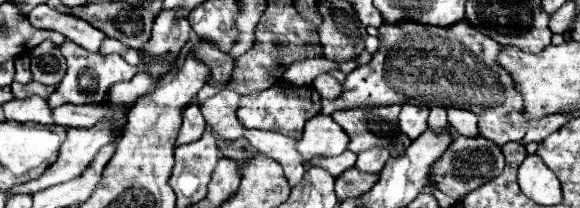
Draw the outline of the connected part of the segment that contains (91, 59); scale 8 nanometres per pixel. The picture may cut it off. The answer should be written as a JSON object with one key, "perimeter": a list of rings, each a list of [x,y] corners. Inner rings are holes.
{"perimeter":[[[64,41],[60,45],[56,45],[58,51],[66,57],[66,75],[62,79],[62,83],[56,87],[56,91],[48,97],[48,105],[62,105],[62,103],[76,103],[76,105],[84,105],[84,103],[100,103],[104,101],[108,89],[118,83],[118,81],[128,81],[130,77],[134,77],[134,73],[138,71],[136,67],[128,65],[120,55],[102,55],[102,53],[88,53],[86,49],[80,49],[80,45],[76,45],[74,41]]]}

